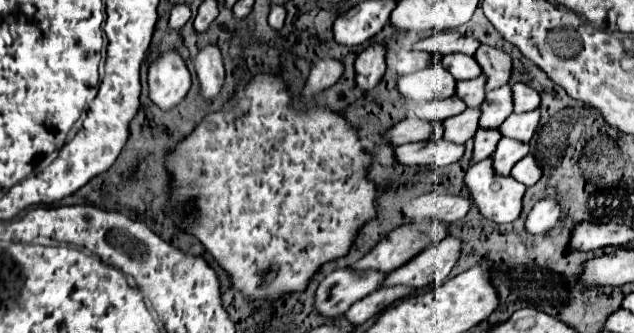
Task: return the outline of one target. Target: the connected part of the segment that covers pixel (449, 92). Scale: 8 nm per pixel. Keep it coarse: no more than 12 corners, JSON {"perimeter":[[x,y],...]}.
{"perimeter":[[442,65],[400,77],[398,91],[414,101],[446,99],[456,79]]}

